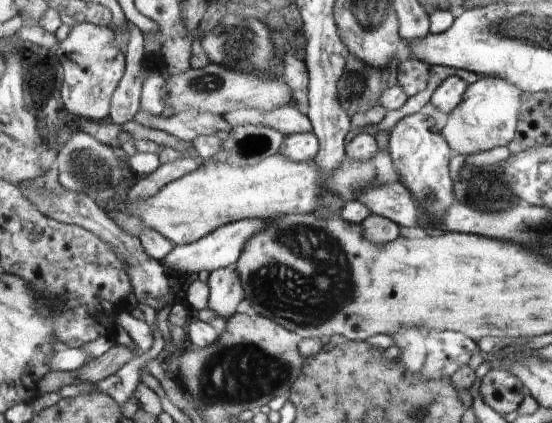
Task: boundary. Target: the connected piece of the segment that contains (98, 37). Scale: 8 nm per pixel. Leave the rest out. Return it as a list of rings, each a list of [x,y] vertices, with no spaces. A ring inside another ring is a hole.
[[[89,22],[77,23],[55,51],[64,69],[61,89],[64,108],[74,119],[99,122],[109,118],[113,96],[126,74],[126,56],[121,52],[111,27]]]

